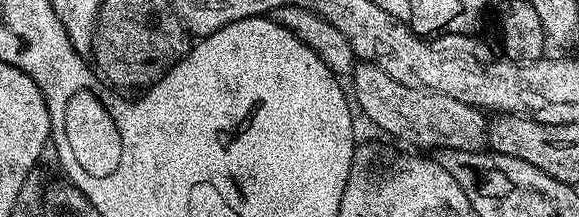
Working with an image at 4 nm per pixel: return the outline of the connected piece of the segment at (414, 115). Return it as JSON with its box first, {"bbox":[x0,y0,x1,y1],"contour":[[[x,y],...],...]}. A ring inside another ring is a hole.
{"bbox":[352,63,488,151],"contour":[[[358,63],[354,66],[352,97],[362,113],[378,129],[383,129],[398,141],[415,145],[418,151],[440,149],[471,149],[478,151],[488,141],[488,121],[483,110],[464,103],[452,95],[437,93],[420,87],[404,87],[379,65]],[[483,144],[483,145],[482,145]],[[430,149],[430,150],[426,150]]]}

